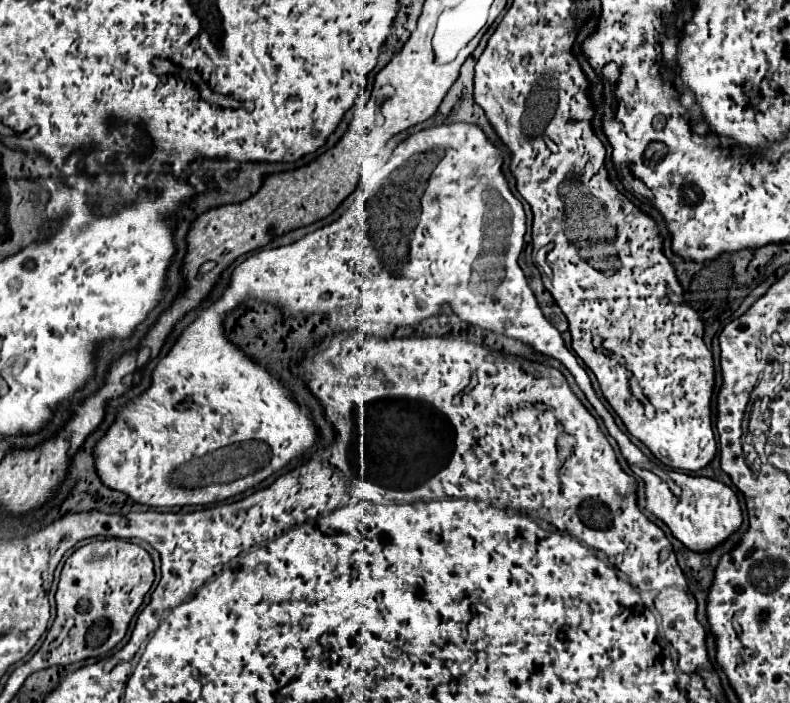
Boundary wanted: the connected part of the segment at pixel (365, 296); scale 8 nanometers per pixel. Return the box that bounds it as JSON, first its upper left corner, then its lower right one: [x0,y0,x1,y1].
[93,122,743,552]

